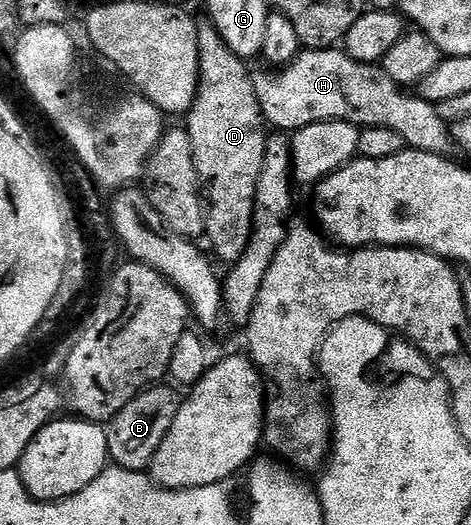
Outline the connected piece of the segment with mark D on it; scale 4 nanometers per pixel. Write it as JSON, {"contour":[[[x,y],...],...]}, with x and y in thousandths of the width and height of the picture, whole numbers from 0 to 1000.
{"contour":[[[448,40],[423,44],[425,150],[412,198],[395,210],[395,246],[403,282],[412,282],[416,326],[427,341],[439,343],[437,461],[450,467],[452,480],[476,503],[507,495],[535,448],[548,335],[556,335],[556,305],[571,257],[548,190],[544,150],[537,135],[527,135],[527,126],[529,120],[505,109],[480,76],[471,76]]]}

